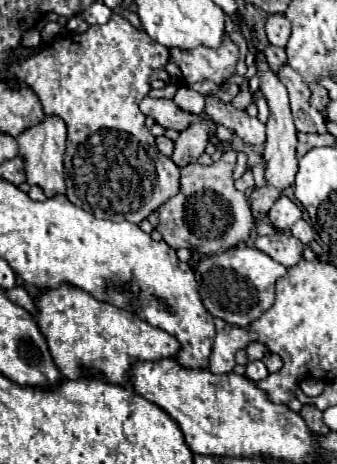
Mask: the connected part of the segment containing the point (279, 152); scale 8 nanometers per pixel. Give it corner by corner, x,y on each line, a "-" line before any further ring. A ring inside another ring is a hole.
256,54
256,62
258,62
258,76
260,76
260,90
264,94
264,98
268,100
268,106
270,106
270,120
266,124
266,134
268,134
268,140
264,144
264,180
266,180
266,186
262,188
254,188
250,192
250,206
254,212
260,212
260,214
266,214
272,204
284,194
286,188
290,188
294,184
294,176
298,172
298,158
296,158
296,128
294,128
294,120
292,120
292,114
290,114
290,106
288,106
288,94
286,94
286,88
284,84
278,80
278,76
268,68
268,64
262,60
260,54

